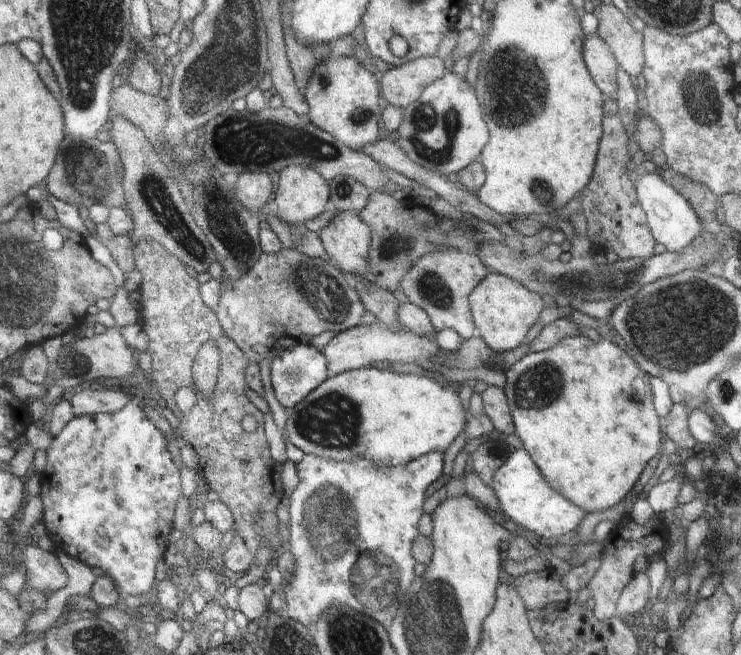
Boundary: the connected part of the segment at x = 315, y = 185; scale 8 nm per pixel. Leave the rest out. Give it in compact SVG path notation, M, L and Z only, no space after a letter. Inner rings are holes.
M290 165L279 175L279 186L271 207L280 220L300 226L328 208L328 186L316 169Z

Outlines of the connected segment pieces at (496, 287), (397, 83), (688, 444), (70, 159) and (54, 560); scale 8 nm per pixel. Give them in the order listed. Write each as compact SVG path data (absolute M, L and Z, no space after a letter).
M489 273L482 279L482 288L469 296L469 307L474 308L473 320L477 325L477 334L497 354L513 351L520 347L526 334L540 320L545 309L542 296L538 292L530 292L525 285L500 273Z
M440 57L411 60L400 66L385 66L382 71L382 98L385 104L406 108L421 98L422 91L441 79L447 69Z
M673 403L668 416L664 417L664 430L668 439L679 448L695 448L698 443L689 430L690 410L686 404Z
M68 131L57 156L56 166L45 185L58 199L77 207L86 206L90 210L95 204L106 204L108 208L126 207L123 180L124 162L114 141L98 138L74 140Z
M28 545L23 554L28 572L29 584L40 592L56 592L70 584L70 575L59 558L58 552L48 552L40 546Z

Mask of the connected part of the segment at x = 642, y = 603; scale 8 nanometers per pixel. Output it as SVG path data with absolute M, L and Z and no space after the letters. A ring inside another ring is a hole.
M646 570L644 572L634 572L633 578L626 588L620 594L618 602L616 602L617 616L628 616L633 614L637 616L647 610L647 604L651 601L649 596L650 581Z

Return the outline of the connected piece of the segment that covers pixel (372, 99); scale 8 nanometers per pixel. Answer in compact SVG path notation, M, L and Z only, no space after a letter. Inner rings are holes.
M332 54L320 62L316 62L306 86L302 92L308 102L310 108L309 122L317 125L318 128L332 134L342 144L354 151L360 151L370 144L374 144L378 140L378 120L380 120L380 92L378 92L378 84L374 80L374 76L370 72L366 72L360 64L356 64L354 60L357 58L353 55Z

